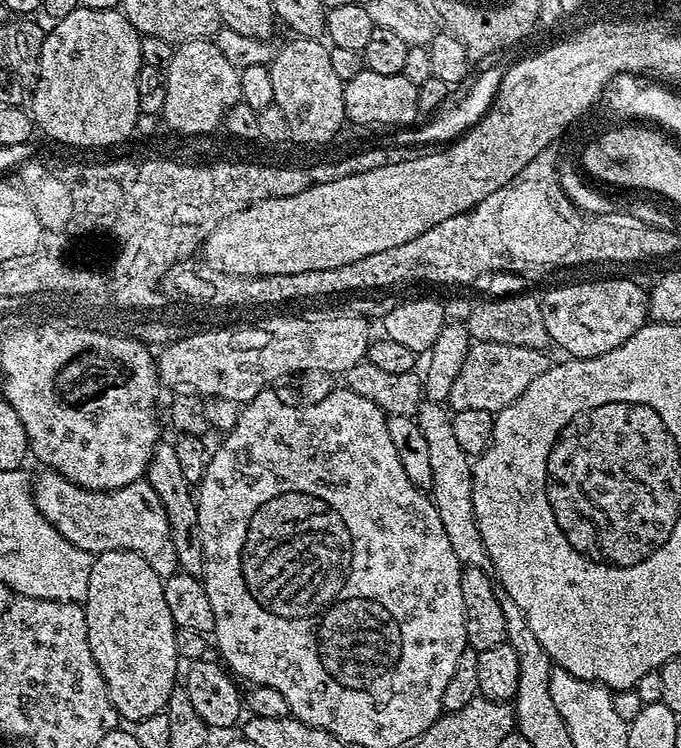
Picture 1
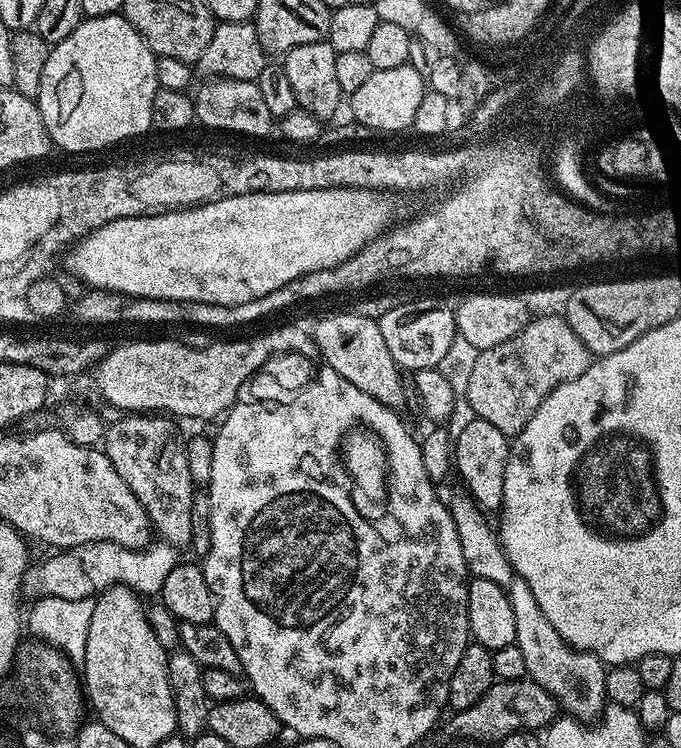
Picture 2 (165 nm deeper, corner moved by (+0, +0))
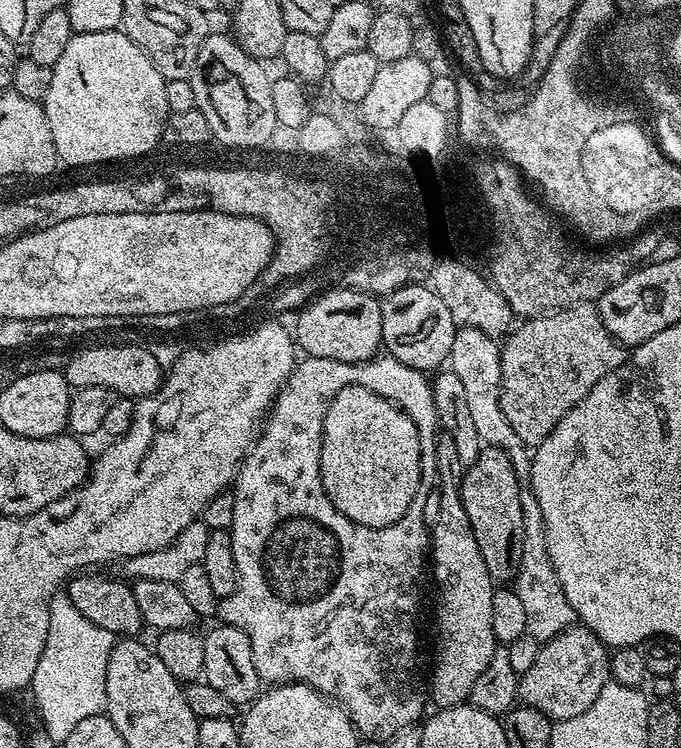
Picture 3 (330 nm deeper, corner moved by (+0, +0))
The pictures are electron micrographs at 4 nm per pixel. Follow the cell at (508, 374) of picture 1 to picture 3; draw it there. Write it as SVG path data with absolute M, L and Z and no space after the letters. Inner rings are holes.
M591 303L525 319L520 325L500 349L500 405L514 434L524 444L535 446L551 434L571 408L590 394L596 383L624 364L626 348L606 330L599 311Z

